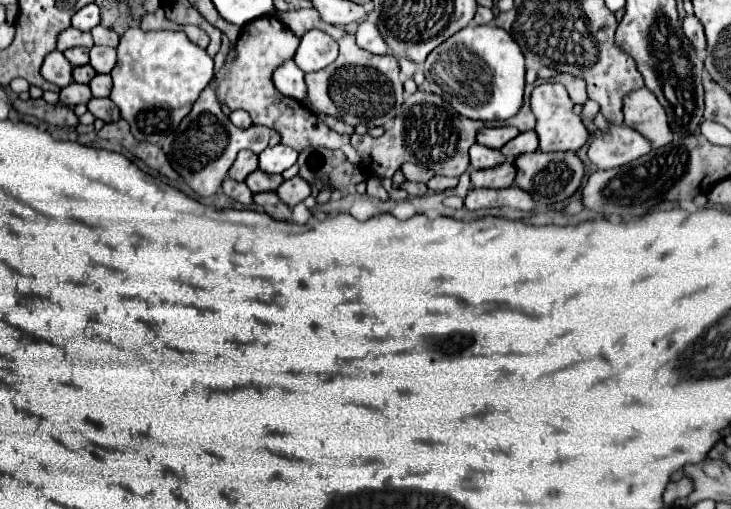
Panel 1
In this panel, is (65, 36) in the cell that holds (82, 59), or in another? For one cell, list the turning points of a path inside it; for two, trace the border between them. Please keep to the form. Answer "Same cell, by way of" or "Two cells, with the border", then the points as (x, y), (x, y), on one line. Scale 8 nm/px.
Two cells, with the border (63, 52), (66, 51), (66, 49), (81, 46), (88, 48), (89, 50)

